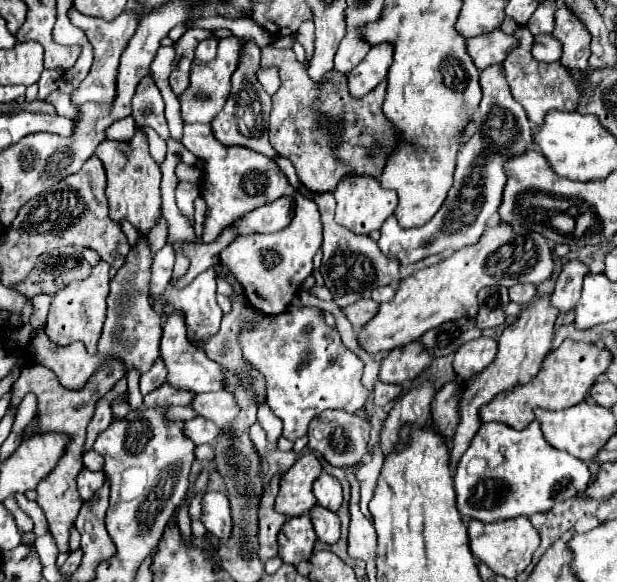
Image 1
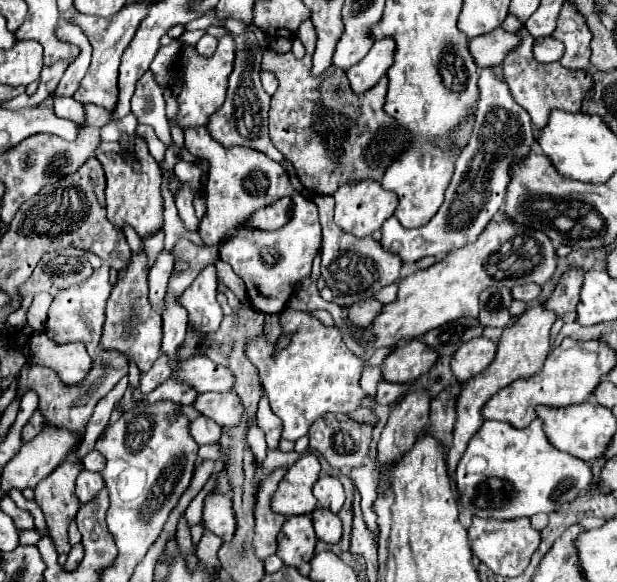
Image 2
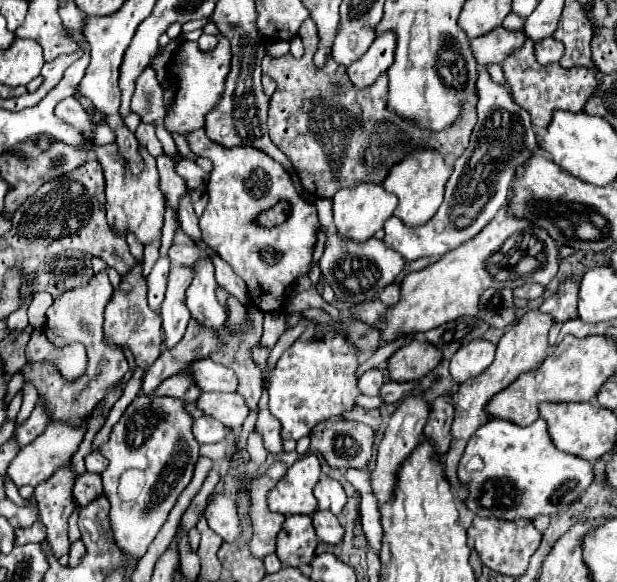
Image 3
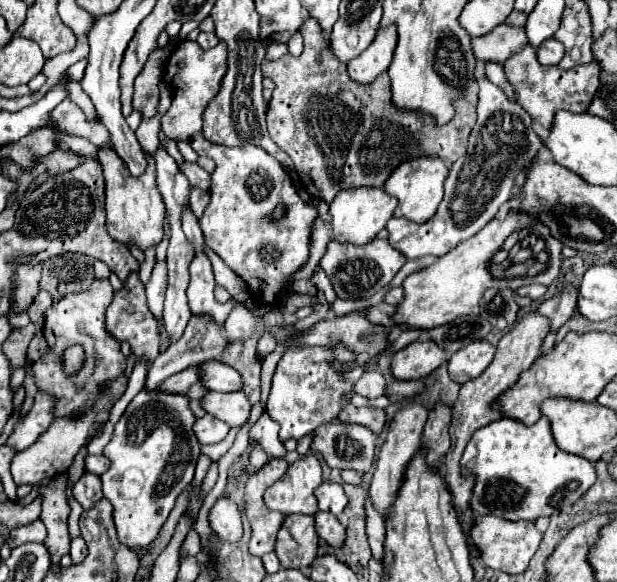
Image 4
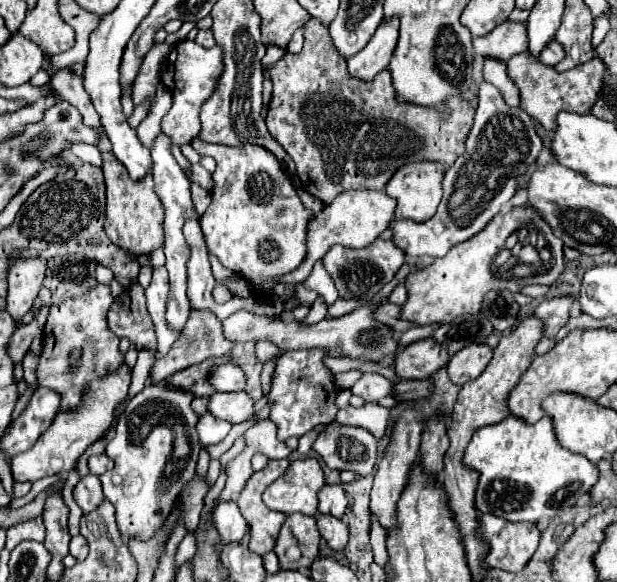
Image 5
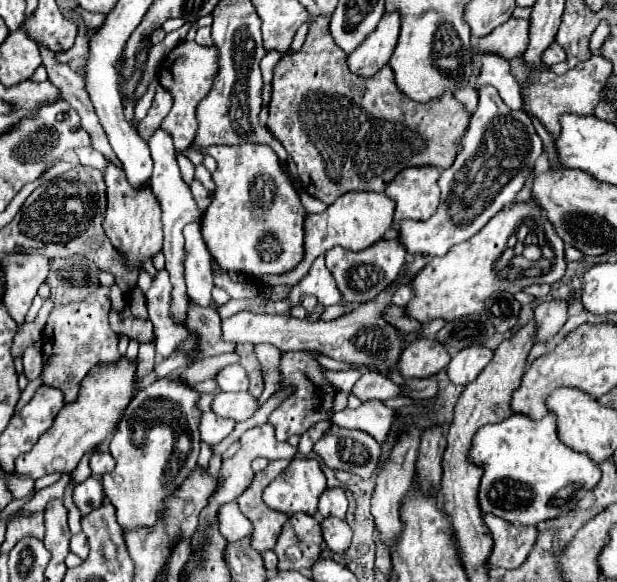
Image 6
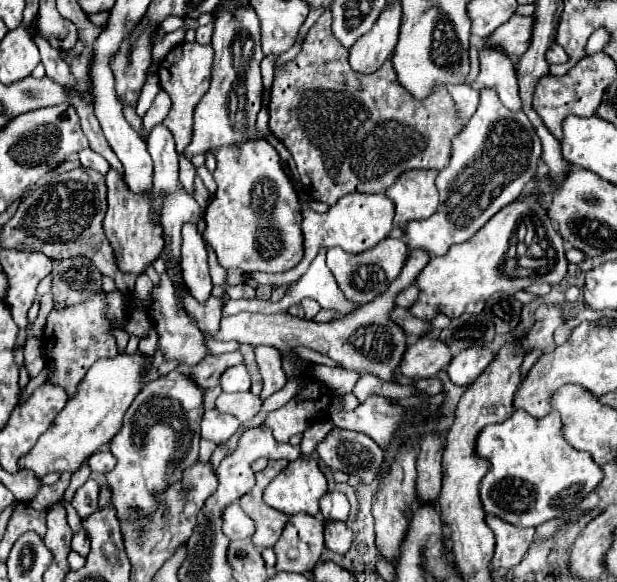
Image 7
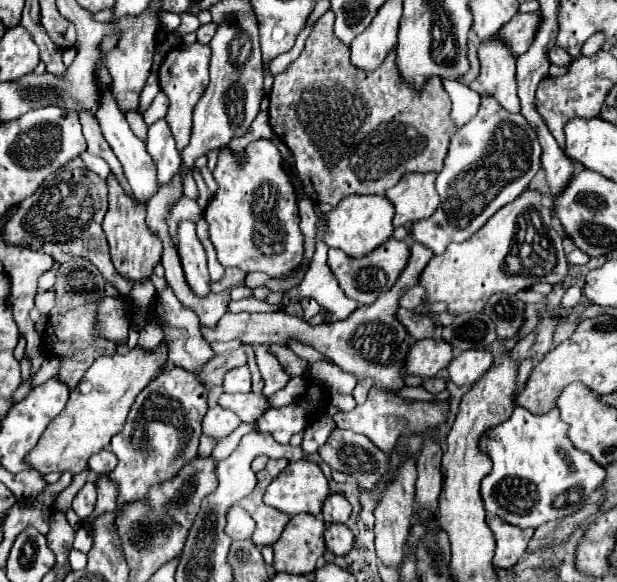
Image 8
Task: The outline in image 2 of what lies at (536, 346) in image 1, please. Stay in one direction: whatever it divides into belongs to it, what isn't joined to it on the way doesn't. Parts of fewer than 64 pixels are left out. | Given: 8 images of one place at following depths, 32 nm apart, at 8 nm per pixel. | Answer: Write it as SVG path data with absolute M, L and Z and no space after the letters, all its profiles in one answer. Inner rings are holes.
M544 302L528 308L512 326L508 326L504 330L504 334L498 342L498 352L496 352L494 362L486 370L482 370L478 376L470 378L468 382L464 382L460 386L460 394L458 394L458 402L456 402L458 420L456 420L456 426L454 426L454 440L452 440L452 446L448 450L448 470L450 470L450 474L454 474L456 464L460 462L472 434L478 432L478 428L484 424L484 418L480 414L482 406L496 392L500 392L502 388L510 386L512 382L516 382L520 378L534 376L542 368L542 364L544 364L544 360L550 352L550 328L552 328L554 320L556 320L556 314L548 308L544 308Z

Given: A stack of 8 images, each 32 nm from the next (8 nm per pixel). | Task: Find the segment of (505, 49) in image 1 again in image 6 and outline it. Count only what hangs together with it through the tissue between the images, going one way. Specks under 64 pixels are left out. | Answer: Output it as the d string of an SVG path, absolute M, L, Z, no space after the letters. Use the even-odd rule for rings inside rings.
M510 18L498 30L492 30L486 38L478 38L476 52L478 54L498 54L506 60L522 56L528 46L528 20Z

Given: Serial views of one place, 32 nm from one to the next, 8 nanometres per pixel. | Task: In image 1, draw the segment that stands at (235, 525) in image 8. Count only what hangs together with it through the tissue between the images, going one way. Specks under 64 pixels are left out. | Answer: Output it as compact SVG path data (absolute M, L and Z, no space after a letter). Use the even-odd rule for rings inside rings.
M206 492L202 496L202 524L210 534L214 534L220 542L226 542L232 532L230 506L224 492Z

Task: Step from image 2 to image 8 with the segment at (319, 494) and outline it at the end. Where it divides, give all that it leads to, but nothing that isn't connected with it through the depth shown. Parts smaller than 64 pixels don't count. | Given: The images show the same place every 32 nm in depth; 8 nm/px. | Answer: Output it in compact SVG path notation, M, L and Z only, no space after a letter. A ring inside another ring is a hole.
M330 494L322 504L322 516L328 524L330 522L344 524L350 518L350 512L352 512L352 506L342 494Z

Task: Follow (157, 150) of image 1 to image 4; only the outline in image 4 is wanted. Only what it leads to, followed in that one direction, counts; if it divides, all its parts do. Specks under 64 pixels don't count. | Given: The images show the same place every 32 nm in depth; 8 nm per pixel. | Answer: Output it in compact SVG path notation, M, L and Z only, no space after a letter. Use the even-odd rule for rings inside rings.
M152 118L152 120L144 120L138 130L136 130L136 138L140 142L142 148L148 150L148 154L154 154L160 148L160 140L158 140L158 130L160 130L160 120Z

